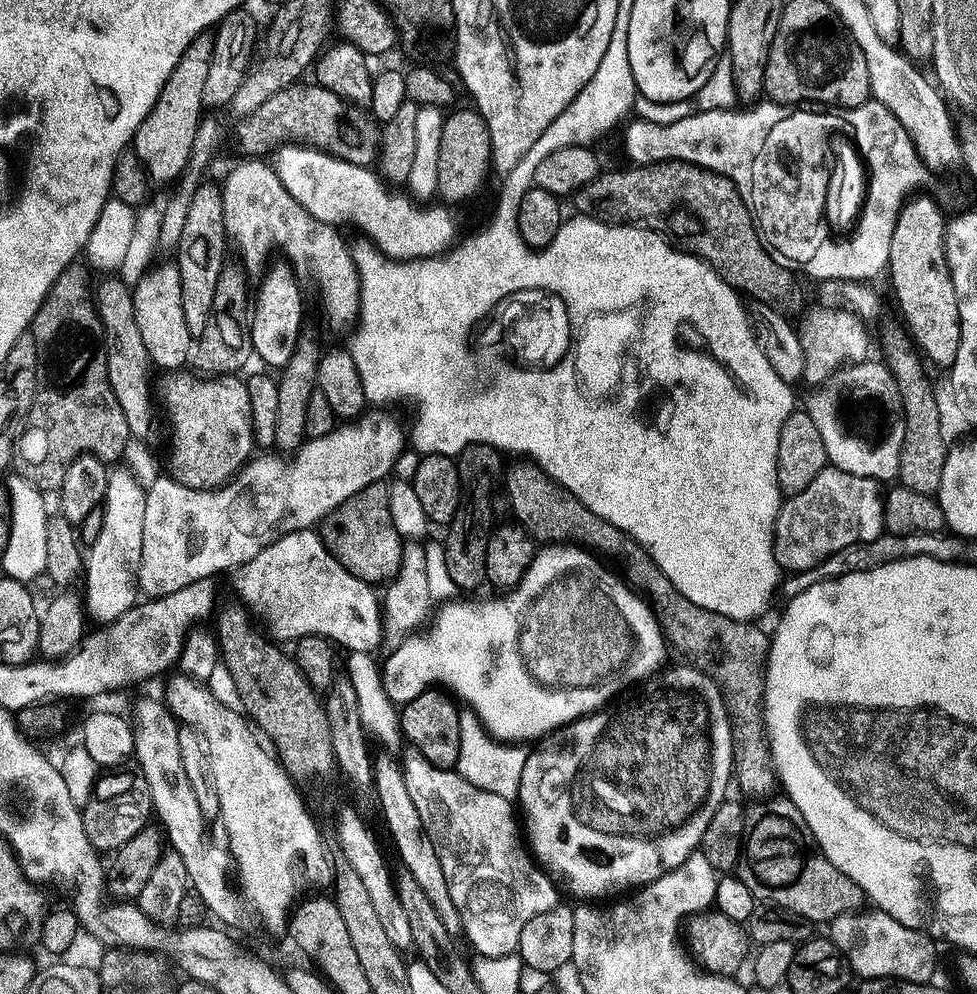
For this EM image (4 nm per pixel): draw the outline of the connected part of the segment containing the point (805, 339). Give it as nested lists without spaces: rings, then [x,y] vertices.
[[[823,306],[824,308],[816,308],[811,310],[803,317],[803,324],[799,325],[798,331],[804,349],[805,356],[805,372],[803,381],[809,383],[812,388],[825,387],[834,377],[836,372],[846,367],[859,367],[867,363],[870,359],[870,338],[866,330],[867,325],[860,320],[859,317],[853,315],[852,312],[841,308],[833,308],[830,306]]]

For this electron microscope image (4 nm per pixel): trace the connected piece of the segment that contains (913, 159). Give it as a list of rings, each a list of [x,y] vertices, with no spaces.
[[[869,100],[857,109],[856,116],[878,116],[878,138],[886,138],[886,154],[894,154],[894,162],[888,162],[890,158],[886,158],[886,182],[882,182],[880,188],[876,182],[876,188],[868,190],[861,217],[851,232],[837,237],[840,238],[838,240],[829,238],[822,244],[813,260],[802,266],[802,272],[810,279],[818,281],[818,284],[869,283],[876,281],[880,274],[885,275],[889,269],[894,230],[897,229],[906,197],[910,194],[908,192],[928,175],[927,167],[920,158],[912,136],[886,106]]]

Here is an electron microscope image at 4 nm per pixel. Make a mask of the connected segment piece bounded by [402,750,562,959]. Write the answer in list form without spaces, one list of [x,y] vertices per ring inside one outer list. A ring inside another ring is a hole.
[[[415,750],[409,751],[408,761],[405,759],[402,765],[410,797],[414,800],[425,830],[441,859],[450,895],[458,906],[459,917],[462,918],[465,939],[470,940],[475,953],[481,957],[500,959],[503,956],[517,955],[522,930],[526,930],[526,926],[530,926],[530,922],[534,922],[538,914],[546,914],[561,907],[562,900],[561,889],[552,885],[555,884],[553,877],[536,863],[526,847],[522,824],[513,801],[472,786],[456,770],[447,772],[438,766],[430,766],[430,762],[426,762],[426,758],[422,758]]]

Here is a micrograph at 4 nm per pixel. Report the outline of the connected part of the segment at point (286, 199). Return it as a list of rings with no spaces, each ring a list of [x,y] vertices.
[[[244,158],[242,160],[243,161],[241,164],[229,174],[228,181],[223,181],[222,191],[224,194],[224,221],[226,222],[226,230],[228,231],[231,243],[235,245],[235,247],[236,244],[238,247],[240,247],[240,256],[242,259],[244,259],[245,264],[243,264],[243,267],[245,269],[248,267],[252,272],[260,272],[263,270],[264,263],[267,262],[268,255],[271,254],[272,248],[281,248],[281,250],[288,255],[289,261],[287,260],[287,263],[290,265],[297,281],[303,282],[305,285],[307,285],[306,283],[313,284],[313,286],[320,291],[320,304],[322,307],[324,307],[324,316],[326,319],[328,319],[329,326],[336,332],[342,331],[343,328],[350,327],[349,329],[351,329],[360,319],[360,271],[358,270],[358,266],[352,257],[352,248],[350,247],[350,244],[347,244],[347,242],[344,241],[344,236],[342,233],[340,233],[343,231],[338,230],[337,225],[335,224],[318,222],[318,218],[311,216],[310,213],[306,211],[305,208],[302,207],[301,204],[296,201],[296,199],[291,196],[291,194],[289,194],[282,186],[282,182],[280,179],[278,179],[278,177],[276,177],[275,167],[268,165],[267,168],[267,166],[264,165],[265,161],[260,158]]]

